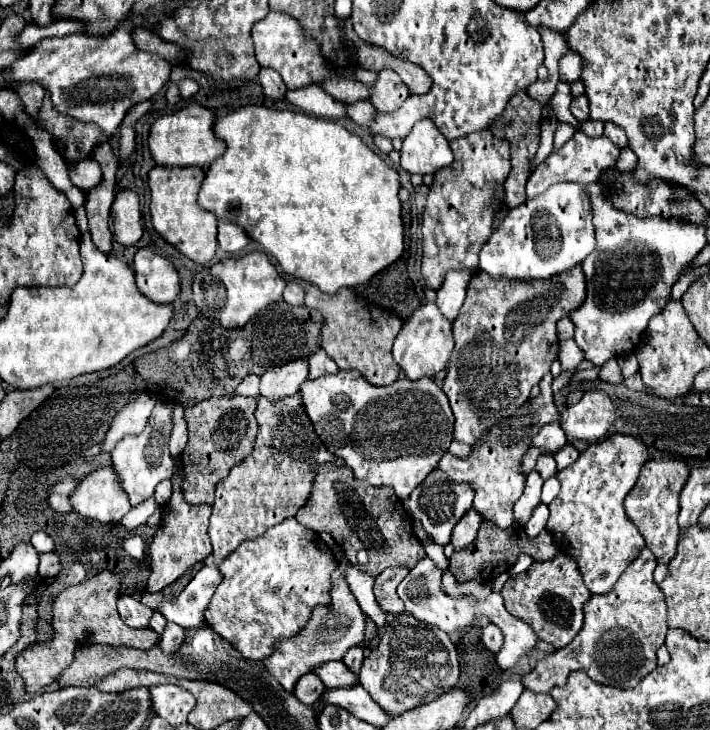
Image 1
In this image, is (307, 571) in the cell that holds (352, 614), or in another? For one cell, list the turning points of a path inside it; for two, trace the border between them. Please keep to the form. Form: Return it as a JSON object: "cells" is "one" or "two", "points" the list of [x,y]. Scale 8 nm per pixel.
{"cells":"two","points":[[296,636],[308,624],[314,607],[330,602],[332,592],[331,576],[338,566],[338,556]]}

